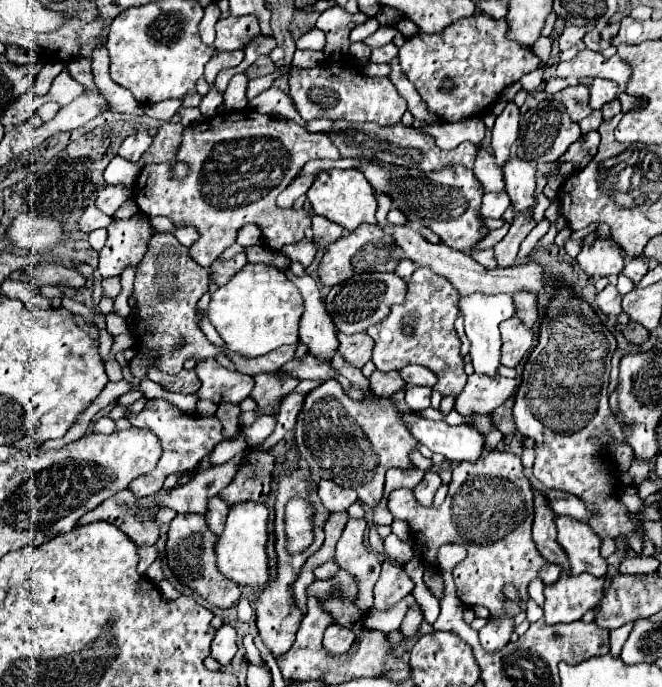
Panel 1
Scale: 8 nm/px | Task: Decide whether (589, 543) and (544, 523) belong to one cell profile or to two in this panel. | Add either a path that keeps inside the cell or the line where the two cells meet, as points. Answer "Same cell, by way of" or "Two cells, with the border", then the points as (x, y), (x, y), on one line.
Two cells, with the border (555, 514), (554, 523), (557, 529), (557, 540), (568, 556), (571, 575)

